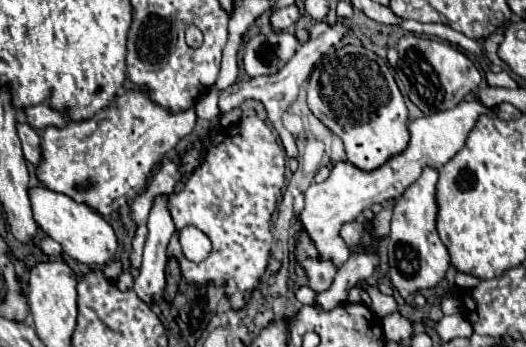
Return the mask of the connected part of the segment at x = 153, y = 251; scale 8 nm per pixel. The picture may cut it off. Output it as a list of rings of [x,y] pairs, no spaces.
[[[157,195],[153,199],[153,207],[147,219],[147,239],[143,249],[143,265],[135,279],[133,291],[145,303],[161,303],[165,289],[165,265],[167,265],[167,245],[175,231],[171,213],[169,213],[169,197]]]

